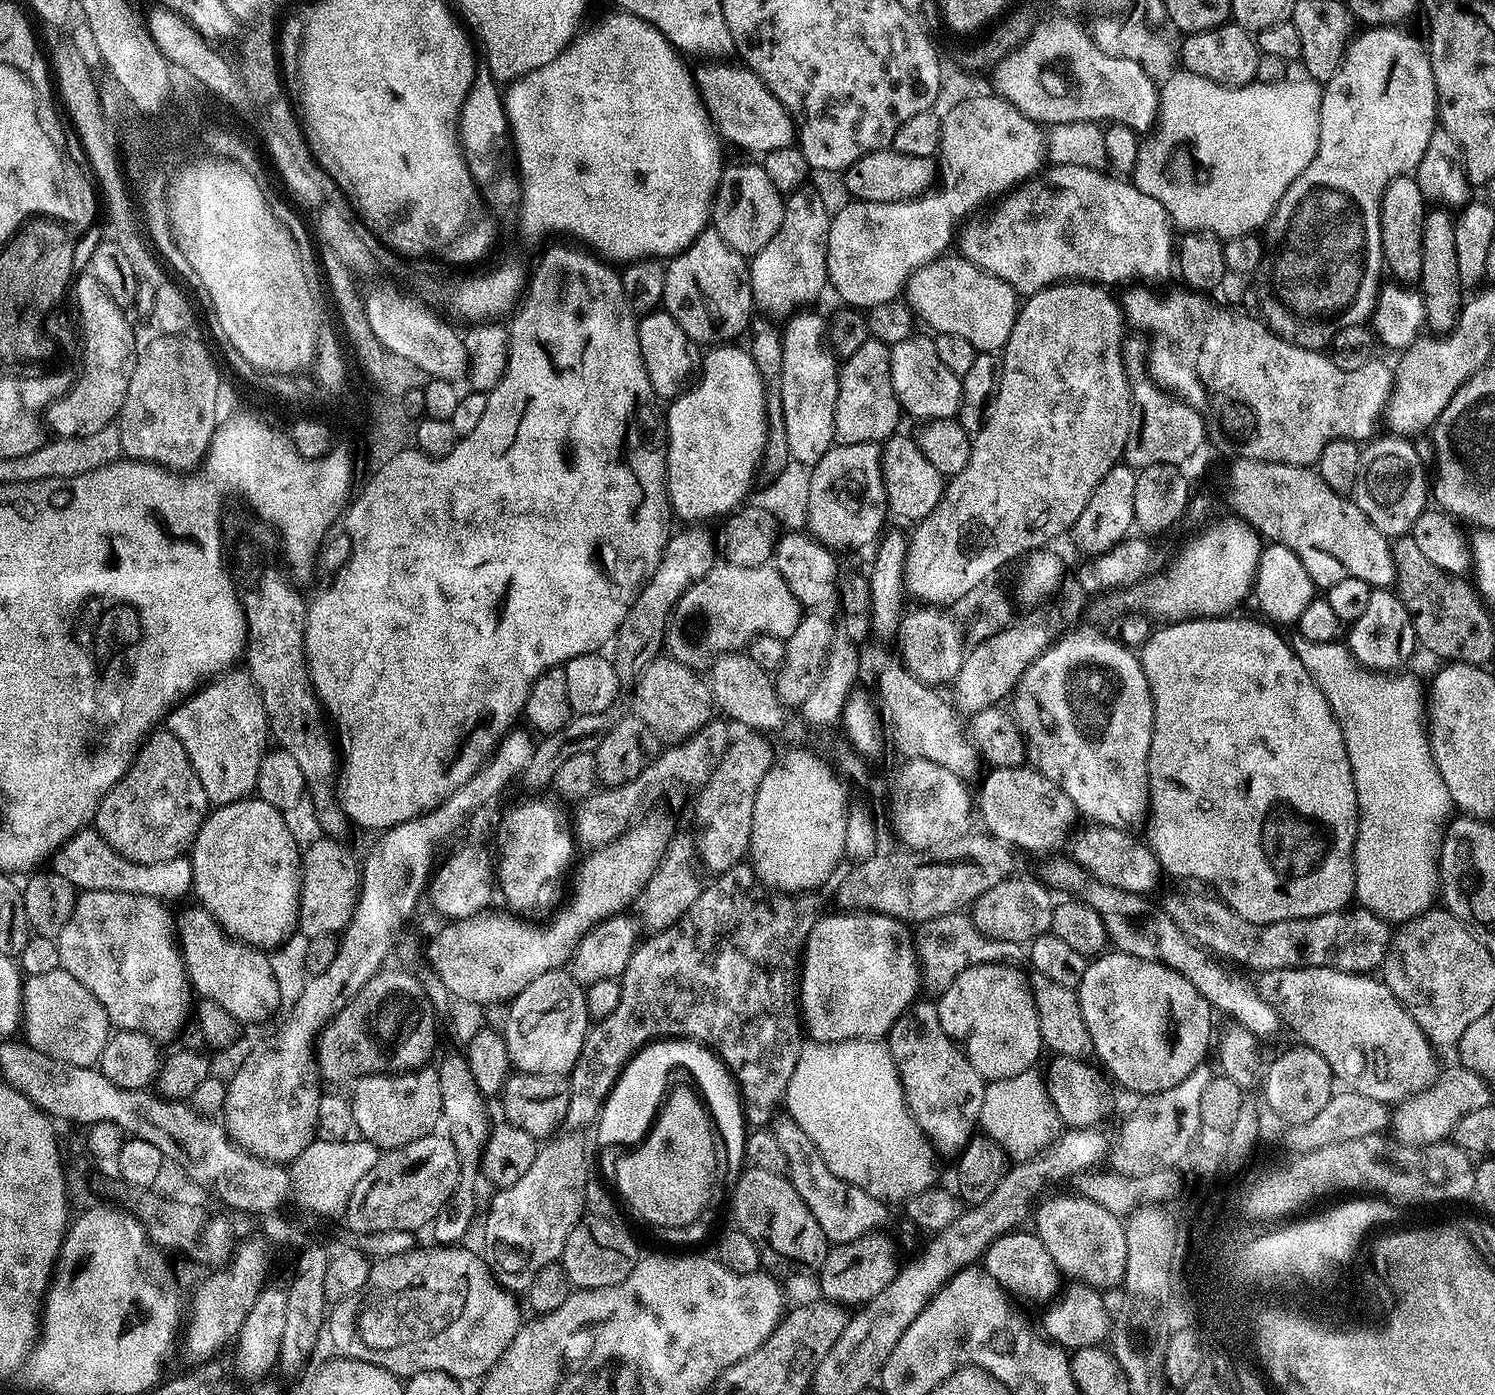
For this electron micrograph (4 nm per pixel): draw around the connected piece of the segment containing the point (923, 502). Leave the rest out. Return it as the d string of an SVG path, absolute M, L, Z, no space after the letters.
M893 434L883 441L880 453L880 477L884 480L884 489L888 499L888 511L893 517L901 516L904 520L921 522L938 506L946 487L945 477L922 454L911 435Z

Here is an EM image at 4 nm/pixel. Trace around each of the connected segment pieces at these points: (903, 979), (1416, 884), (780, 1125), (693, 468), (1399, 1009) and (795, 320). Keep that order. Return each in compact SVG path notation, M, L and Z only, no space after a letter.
M852 912L851 914L840 914L844 916L823 916L812 925L808 935L808 943L802 953L802 975L798 980L798 1003L802 1013L802 1024L813 1041L821 1044L833 1044L839 1040L859 1040L861 1038L884 1038L887 1037L892 1024L903 1014L909 1004L917 999L918 993L918 965L914 951L914 940L909 929L903 923L889 918L889 916L878 916L875 912Z
M1299 638L1293 639L1291 641L1292 648L1296 652L1297 658L1302 662L1302 666L1306 666L1308 668L1309 674L1316 679L1316 684L1319 686L1321 690L1324 691L1324 696L1328 699L1328 704L1332 708L1333 714L1335 714L1336 719L1340 721L1340 729L1342 730L1342 734L1344 735L1344 741L1346 742L1346 750L1348 751L1348 757L1350 758L1350 766L1352 767L1352 773L1354 774L1354 786L1356 787L1356 806L1358 809L1358 823L1356 826L1356 847L1352 849L1352 866L1356 873L1356 886L1354 889L1354 896L1358 902L1359 907L1366 911L1370 911L1375 915L1378 915L1387 922L1403 922L1405 920L1413 920L1416 916L1421 916L1422 913L1429 911L1433 907L1434 901L1432 899L1437 899L1438 889L1440 887L1440 847L1444 845L1444 834L1446 831L1446 825L1449 823L1450 815L1448 816L1448 811L1453 811L1454 805L1452 803L1452 799L1450 798L1450 794L1446 790L1446 782L1442 782L1442 774L1440 771L1436 769L1436 765L1432 759L1432 745L1430 743L1430 732L1426 727L1426 696L1420 693L1420 684L1415 680L1412 676L1400 676L1404 674L1389 674L1384 670L1373 670L1370 668L1366 668L1361 666L1354 659L1352 655L1351 648L1348 647L1347 643L1337 642L1334 644L1327 644L1326 642L1310 642L1309 640L1301 640Z
M781 1114L778 1118L776 1116L771 1121L770 1130L774 1138L778 1138L782 1154L786 1154L788 1179L791 1180L794 1190L798 1190L802 1202L806 1202L810 1214L814 1214L818 1226L822 1226L822 1234L826 1234L828 1241L832 1244L845 1244L867 1235L880 1226L879 1223L886 1216L885 1205L870 1194L866 1194L866 1190L834 1175L830 1166L826 1166L818 1146L810 1142L806 1130L802 1130L802 1126L798 1126L798 1122L794 1122L792 1116L787 1114Z
M716 346L702 356L700 385L689 387L675 397L666 412L666 435L668 437L668 498L670 508L684 522L698 522L702 516L731 513L745 503L752 474L758 470L768 436L768 419L765 416L764 384L751 351L736 346Z
M1330 967L1270 969L1261 971L1258 978L1258 995L1276 1011L1279 1023L1288 1024L1289 1030L1297 1032L1307 1047L1322 1054L1333 1077L1337 1081L1345 1080L1348 1083L1345 1085L1360 1097L1392 1106L1429 1083L1433 1075L1433 1045L1429 1044L1398 998L1394 998L1384 985L1383 979L1371 980L1372 976L1368 974L1342 972Z
M806 310L803 311L801 314L796 314L791 317L787 321L787 324L785 325L786 330L784 332L784 347L782 347L782 374L781 374L781 384L782 384L782 390L781 390L781 410L782 410L782 418L785 420L785 440L786 440L786 446L788 448L788 454L789 457L793 461L796 461L798 463L805 464L807 466L811 466L813 464L816 464L819 462L819 460L822 458L822 454L826 454L831 450L831 448L834 447L834 441L836 440L836 427L834 426L834 410L836 409L836 399L838 398L838 382L840 381L839 375L838 375L838 364L837 361L832 361L831 356L824 350L822 344L822 340L826 338L825 336L825 330L826 330L826 320L824 324L824 320L820 316L815 316L814 313L808 312L812 310Z

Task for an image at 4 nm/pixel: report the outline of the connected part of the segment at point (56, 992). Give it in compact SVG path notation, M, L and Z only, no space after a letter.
M58 967L50 974L28 976L22 984L22 1034L31 1047L48 1054L58 1062L91 1068L102 1054L110 1035L106 1010L63 968Z

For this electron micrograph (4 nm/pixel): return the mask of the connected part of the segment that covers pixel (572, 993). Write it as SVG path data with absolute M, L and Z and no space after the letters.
M566 970L547 972L530 986L526 986L507 1005L508 1025L502 1028L502 1035L508 1043L508 1059L514 1065L516 1072L533 1072L534 1074L554 1074L567 1077L572 1067L578 1062L582 1054L584 1039L588 1037L590 1021L588 1007L584 997L585 989L574 982L574 978Z

